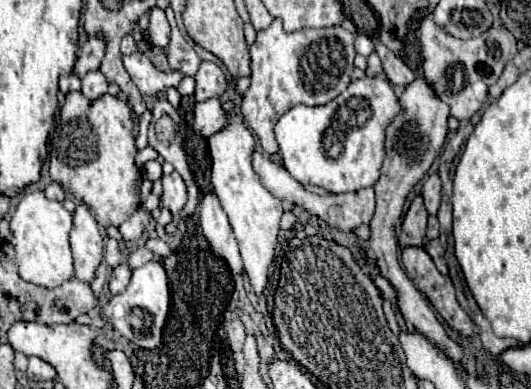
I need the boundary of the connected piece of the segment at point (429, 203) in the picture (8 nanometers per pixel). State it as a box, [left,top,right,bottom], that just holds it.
[422,175,440,215]

